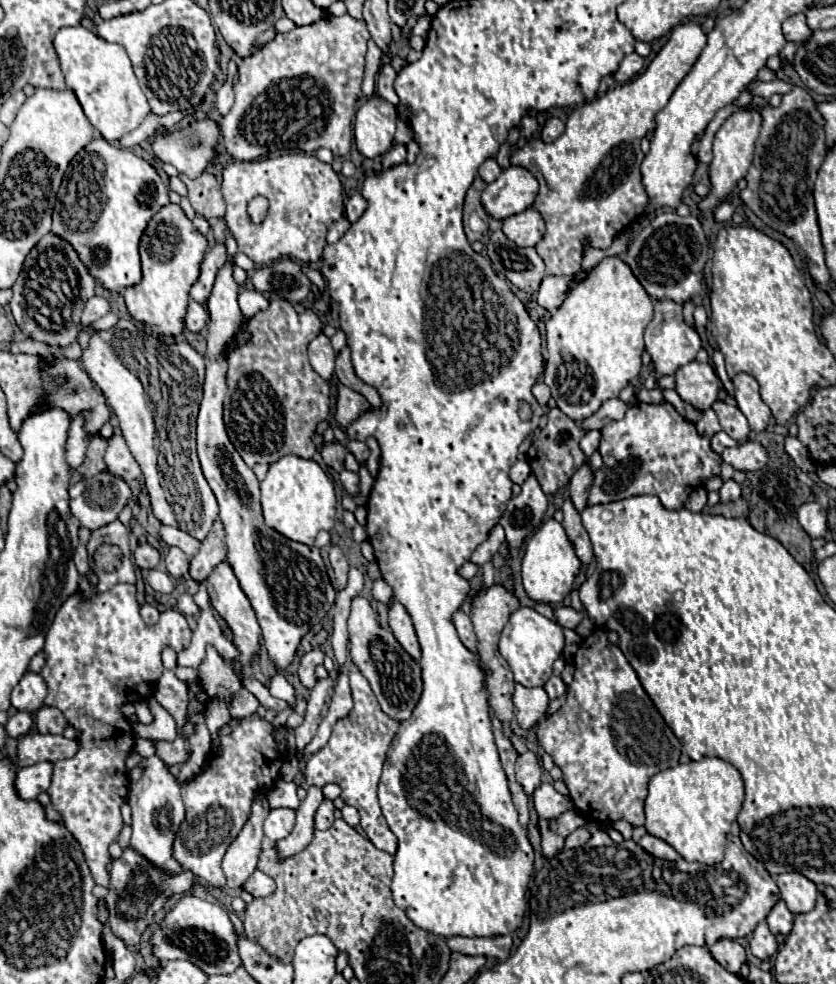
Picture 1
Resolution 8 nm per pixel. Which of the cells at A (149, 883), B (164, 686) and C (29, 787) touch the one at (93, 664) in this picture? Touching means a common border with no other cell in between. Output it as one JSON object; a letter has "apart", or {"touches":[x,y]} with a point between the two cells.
{"A":{"touches":[108,874]},"B":{"touches":[162,665]},"C":{"touches":[50,777]}}

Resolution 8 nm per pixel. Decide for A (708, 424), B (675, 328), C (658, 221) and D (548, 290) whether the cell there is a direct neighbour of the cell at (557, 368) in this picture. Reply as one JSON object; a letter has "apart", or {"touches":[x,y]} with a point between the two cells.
{"A":"apart","B":{"touches":[647,325]},"C":{"touches":[637,279]},"D":{"touches":[559,305]}}

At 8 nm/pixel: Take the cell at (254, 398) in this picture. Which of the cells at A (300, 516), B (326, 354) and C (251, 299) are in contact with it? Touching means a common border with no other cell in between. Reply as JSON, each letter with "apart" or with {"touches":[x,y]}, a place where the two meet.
{"A":{"touches":[286,455]},"B":{"touches":[310,362]},"C":{"touches":[261,310]}}

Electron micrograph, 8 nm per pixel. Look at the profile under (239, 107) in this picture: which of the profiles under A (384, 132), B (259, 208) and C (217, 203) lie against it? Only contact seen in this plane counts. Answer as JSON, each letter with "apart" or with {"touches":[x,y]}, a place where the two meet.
{"A":{"touches":[352,120]},"B":"apart","C":"apart"}

